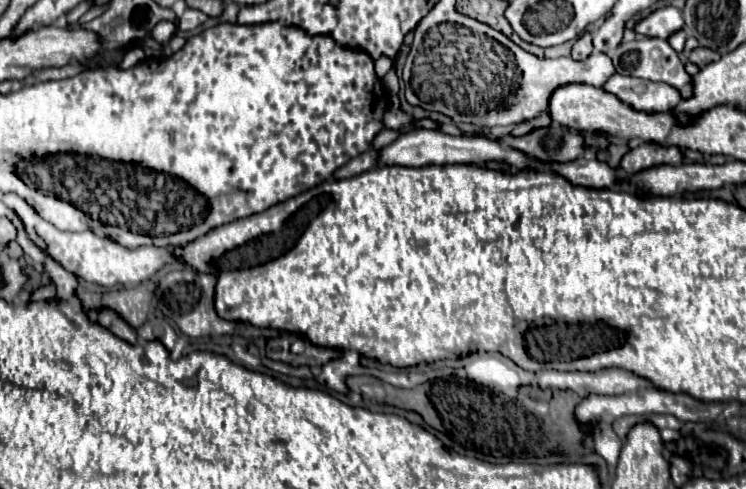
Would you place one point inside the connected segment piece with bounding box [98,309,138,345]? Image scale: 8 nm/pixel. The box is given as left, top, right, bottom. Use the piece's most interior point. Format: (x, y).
(108, 319)

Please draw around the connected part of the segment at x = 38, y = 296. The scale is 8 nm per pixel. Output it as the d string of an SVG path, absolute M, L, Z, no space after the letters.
M50 283L46 287L40 287L38 291L32 293L34 301L54 301L56 299L56 287Z

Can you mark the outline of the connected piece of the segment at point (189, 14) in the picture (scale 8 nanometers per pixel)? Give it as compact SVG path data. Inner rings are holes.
M188 7L188 9L184 11L184 15L178 19L178 29L180 29L180 31L192 31L192 29L196 29L198 25L202 25L206 19L208 19L206 13Z

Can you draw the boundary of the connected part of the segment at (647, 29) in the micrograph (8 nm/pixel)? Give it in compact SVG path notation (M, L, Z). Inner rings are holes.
M668 5L668 7L652 11L646 19L636 23L634 31L640 35L646 35L646 37L668 39L672 33L676 33L682 27L684 27L684 21L682 21L680 11L672 5Z

